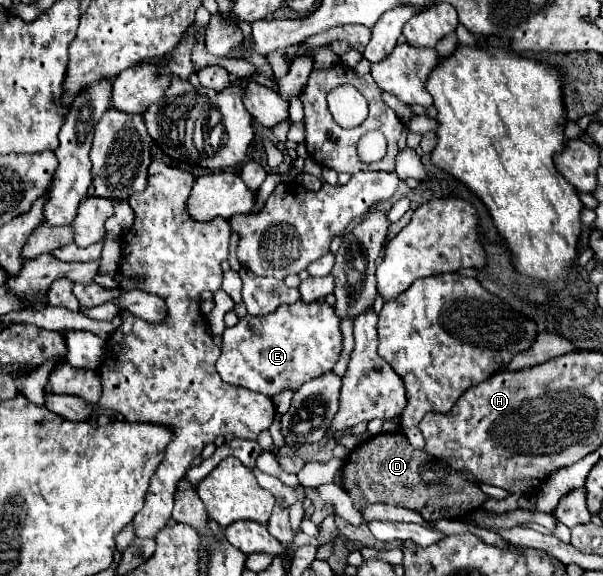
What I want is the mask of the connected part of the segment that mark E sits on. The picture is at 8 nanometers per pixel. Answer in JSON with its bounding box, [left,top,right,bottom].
[217,302,343,398]

